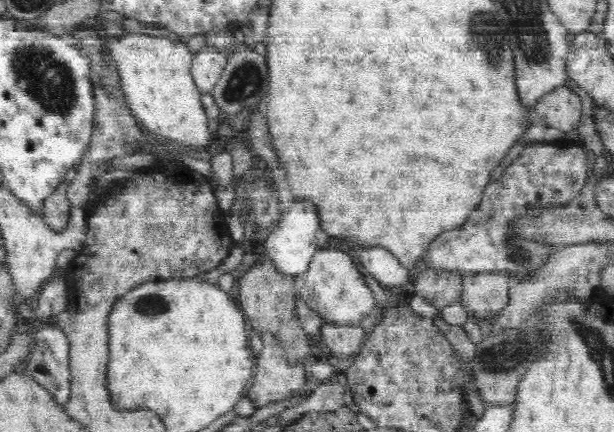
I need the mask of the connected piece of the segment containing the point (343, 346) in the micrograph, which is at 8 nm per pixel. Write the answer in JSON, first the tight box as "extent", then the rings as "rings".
{"extent":[320,321,366,360],"rings":[[[324,321],[321,323],[320,335],[338,360],[352,359],[366,337],[364,329],[359,325],[338,325]]]}

